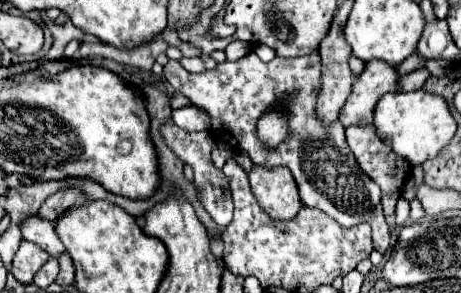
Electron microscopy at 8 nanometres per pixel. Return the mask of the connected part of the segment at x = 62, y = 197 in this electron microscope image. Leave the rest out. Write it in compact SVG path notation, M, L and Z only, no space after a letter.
M82 188L58 190L50 198L46 198L46 202L40 208L40 216L50 220L50 222L54 222L64 210L68 210L72 206L78 206L84 200L86 200L86 194L82 194Z

